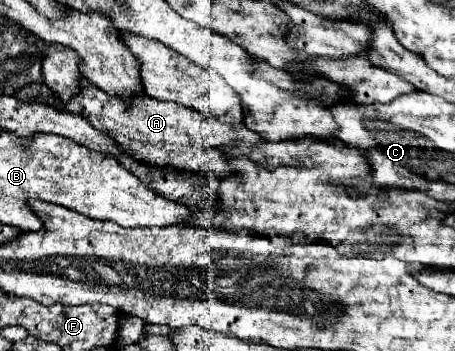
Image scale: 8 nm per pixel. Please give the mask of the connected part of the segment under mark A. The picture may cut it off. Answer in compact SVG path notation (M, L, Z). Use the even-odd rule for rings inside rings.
M84 84L80 94L72 98L70 104L58 104L60 110L68 110L74 114L82 114L94 128L106 130L106 134L114 136L116 142L122 144L122 148L132 150L142 158L142 162L148 164L148 158L158 158L160 164L168 162L178 168L186 168L192 172L212 172L214 176L226 178L232 174L232 168L226 164L222 154L218 152L222 146L228 146L236 140L246 140L252 144L262 142L262 138L248 130L244 124L232 126L222 124L218 120L210 120L204 114L178 106L174 102L162 102L148 96L134 98L132 106L126 106L122 98L108 96L104 90L98 90L94 84Z

